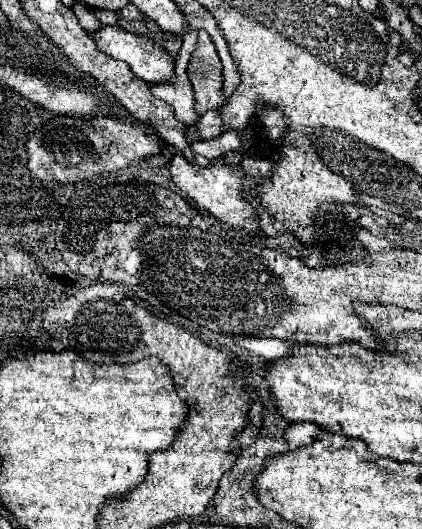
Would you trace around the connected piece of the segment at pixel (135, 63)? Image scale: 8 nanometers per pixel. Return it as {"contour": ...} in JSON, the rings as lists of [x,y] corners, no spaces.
{"contour":[[[103,26],[99,32],[93,34],[93,40],[99,50],[103,50],[111,58],[127,62],[133,74],[149,84],[165,84],[165,82],[171,82],[175,76],[175,58],[147,36],[131,34],[119,26]]]}

